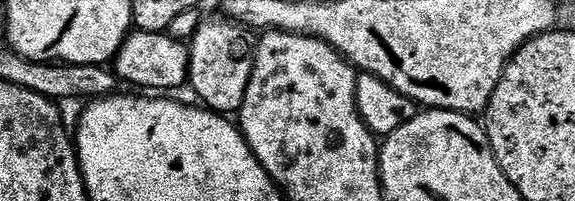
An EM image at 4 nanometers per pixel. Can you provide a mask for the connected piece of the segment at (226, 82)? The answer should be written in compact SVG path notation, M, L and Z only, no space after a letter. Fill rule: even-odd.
M206 19L197 27L197 33L188 41L189 78L188 87L198 96L200 103L210 112L237 114L243 106L247 86L253 73L255 36L250 29L224 19Z

